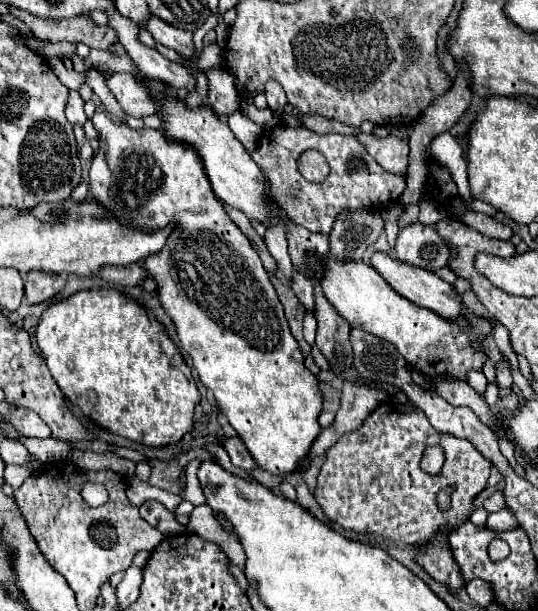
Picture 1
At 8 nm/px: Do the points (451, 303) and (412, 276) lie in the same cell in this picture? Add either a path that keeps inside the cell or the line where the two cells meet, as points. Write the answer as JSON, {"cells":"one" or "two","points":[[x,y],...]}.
{"cells":"one","points":[[433,297]]}

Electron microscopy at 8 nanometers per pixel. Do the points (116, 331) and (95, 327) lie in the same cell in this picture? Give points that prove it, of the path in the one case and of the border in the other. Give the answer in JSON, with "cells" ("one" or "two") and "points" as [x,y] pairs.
{"cells":"one","points":[[103,318]]}

